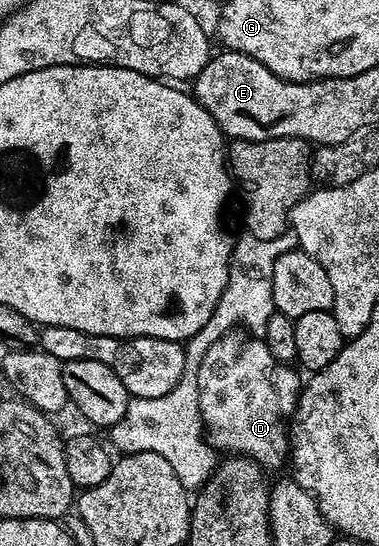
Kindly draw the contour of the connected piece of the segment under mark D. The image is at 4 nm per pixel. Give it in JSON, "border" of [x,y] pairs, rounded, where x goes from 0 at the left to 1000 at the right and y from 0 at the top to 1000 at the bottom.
{"border":[[[599,610],[567,625],[557,639],[546,639],[520,685],[530,769],[541,775],[551,813],[575,828],[641,833],[718,866],[749,848],[755,853],[768,833],[768,769],[773,755],[784,751],[799,694],[770,679],[776,674],[765,667],[734,661],[697,625],[678,617],[657,619],[668,621],[633,621],[625,610]]]}

